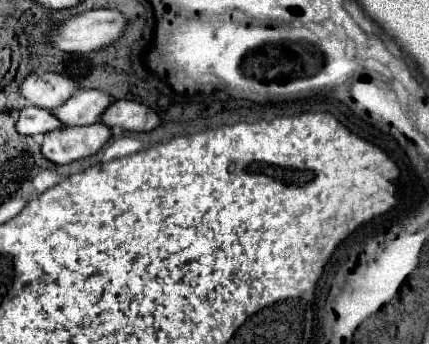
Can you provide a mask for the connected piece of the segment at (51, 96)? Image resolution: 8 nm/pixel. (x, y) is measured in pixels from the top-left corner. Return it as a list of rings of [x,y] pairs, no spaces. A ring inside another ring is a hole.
[[[64,73],[30,75],[20,85],[20,93],[30,103],[34,103],[36,107],[44,107],[44,109],[58,109],[78,89],[80,89],[80,81],[72,79],[72,77],[64,75]]]

